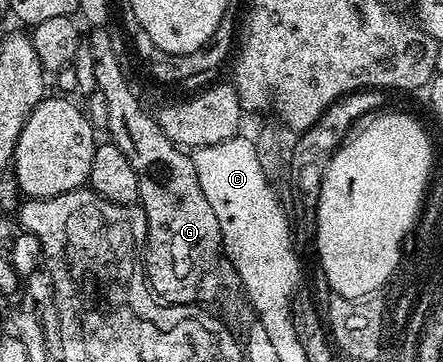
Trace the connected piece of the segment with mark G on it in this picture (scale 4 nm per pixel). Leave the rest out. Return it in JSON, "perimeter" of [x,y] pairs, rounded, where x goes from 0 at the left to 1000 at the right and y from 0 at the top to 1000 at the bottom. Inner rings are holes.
{"perimeter":[[[235,77],[205,86],[212,202],[221,249],[242,273],[242,378],[275,409],[312,486],[312,566],[330,597],[334,633],[321,688],[321,735],[334,743],[332,787],[359,831],[381,845],[470,840],[460,834],[533,845],[542,823],[546,834],[542,765],[510,691],[506,702],[510,649],[492,630],[492,597],[483,597],[483,575],[474,575],[474,552],[465,552],[465,530],[447,508],[433,425],[386,392],[350,323],[325,307],[314,265],[289,240],[289,215],[239,86]]]}

